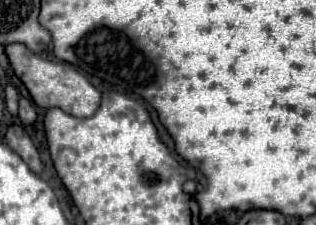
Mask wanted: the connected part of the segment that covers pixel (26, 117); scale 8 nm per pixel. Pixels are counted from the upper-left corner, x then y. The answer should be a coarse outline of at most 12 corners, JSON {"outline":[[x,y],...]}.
{"outline":[[20,98],[20,120],[24,126],[36,122],[36,110],[28,98]]}

